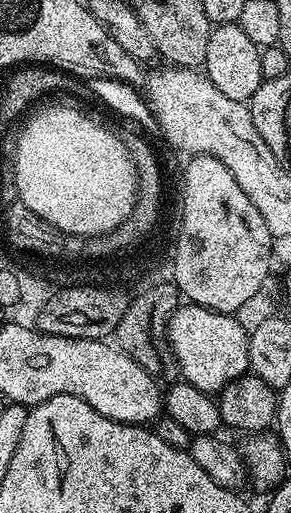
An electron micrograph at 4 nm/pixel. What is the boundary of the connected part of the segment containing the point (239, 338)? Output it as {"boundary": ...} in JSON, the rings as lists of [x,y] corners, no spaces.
{"boundary":[[[180,304],[167,324],[167,341],[179,364],[182,380],[208,395],[218,395],[233,379],[249,369],[248,330],[230,313],[218,313],[203,305]]]}

